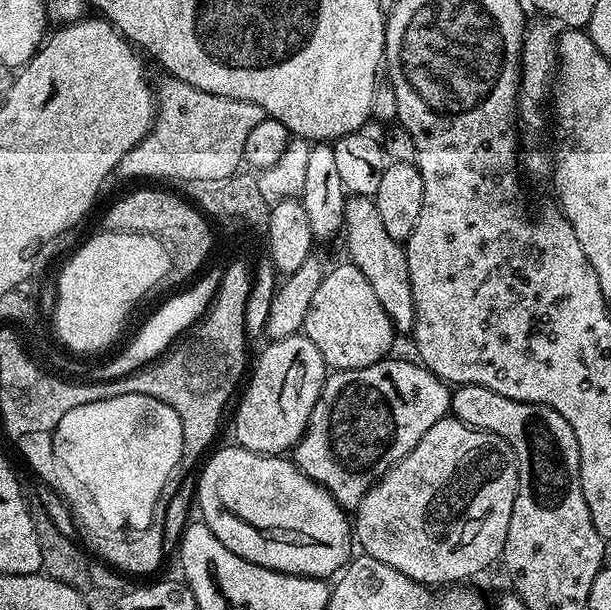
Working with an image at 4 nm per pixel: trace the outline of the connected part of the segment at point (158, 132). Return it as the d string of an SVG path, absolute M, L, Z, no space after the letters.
M164 74L163 80L157 83L157 114L154 123L151 124L151 132L144 137L139 144L133 149L129 149L129 153L125 153L125 157L121 157L117 168L117 175L123 179L143 179L139 181L155 181L151 179L180 179L183 185L192 183L193 181L217 181L220 177L229 177L236 174L244 166L243 154L245 153L245 141L249 138L249 133L255 126L261 125L261 121L265 118L261 105L253 105L253 101L237 101L233 97L221 97L213 93L205 93L198 91L193 85L189 85L185 81L175 78L173 75Z

